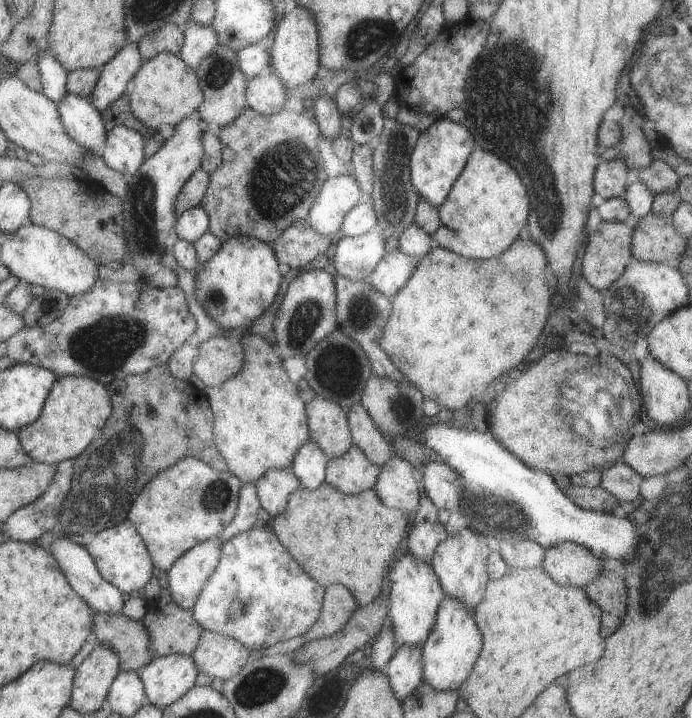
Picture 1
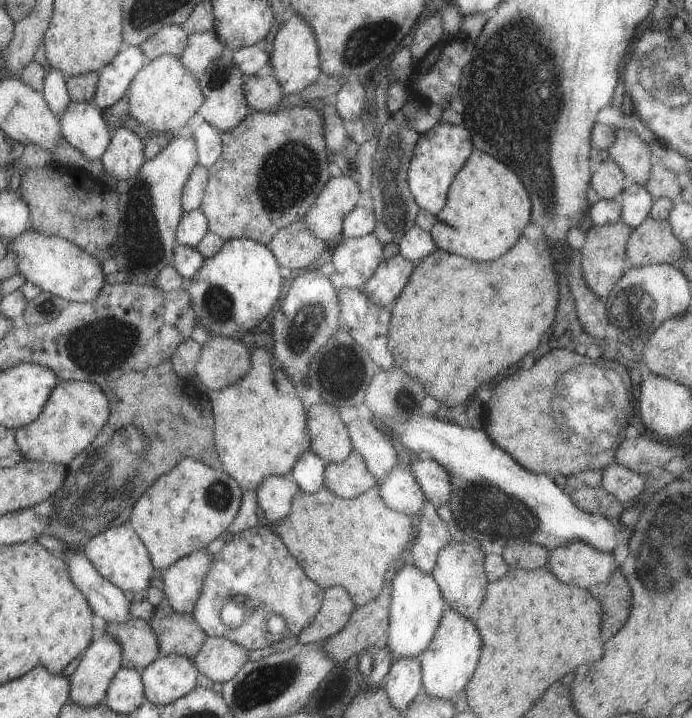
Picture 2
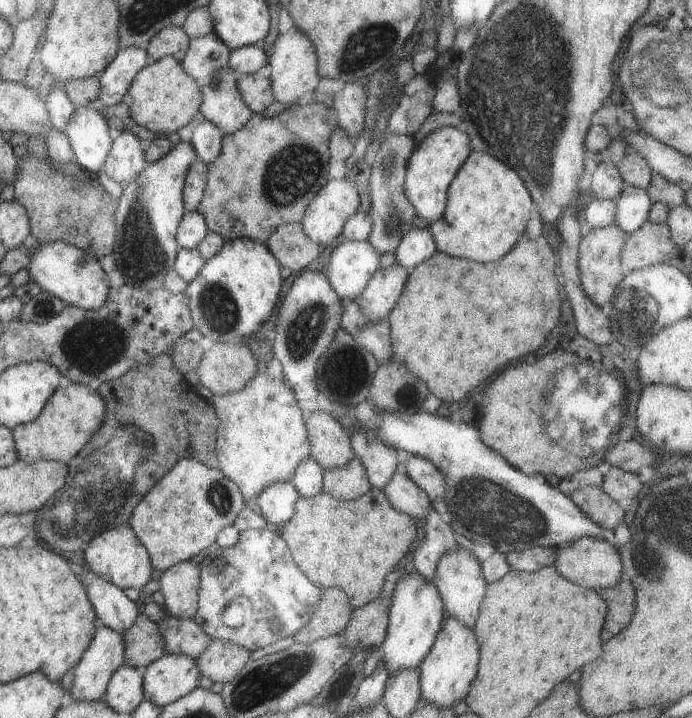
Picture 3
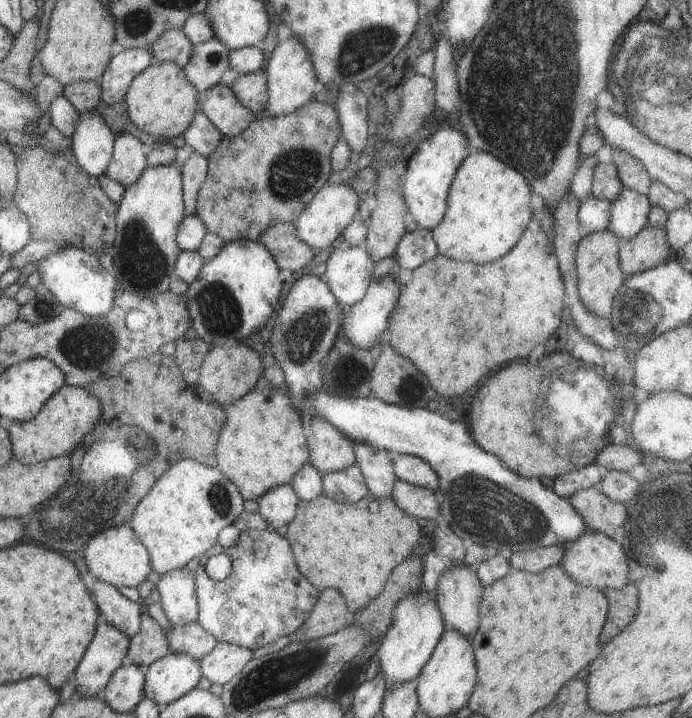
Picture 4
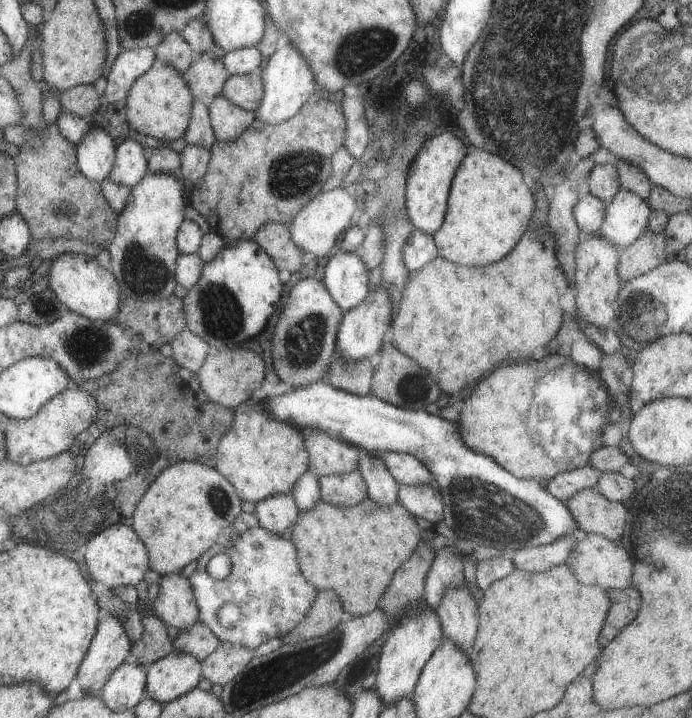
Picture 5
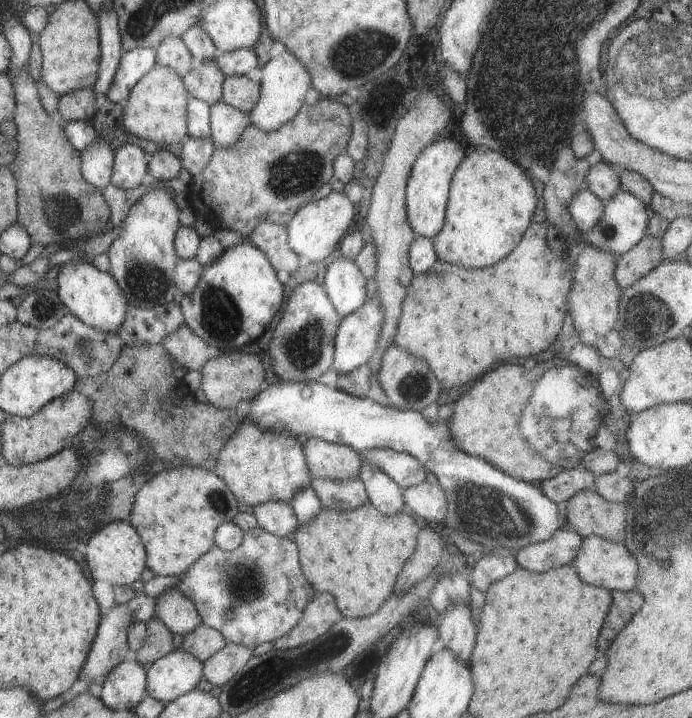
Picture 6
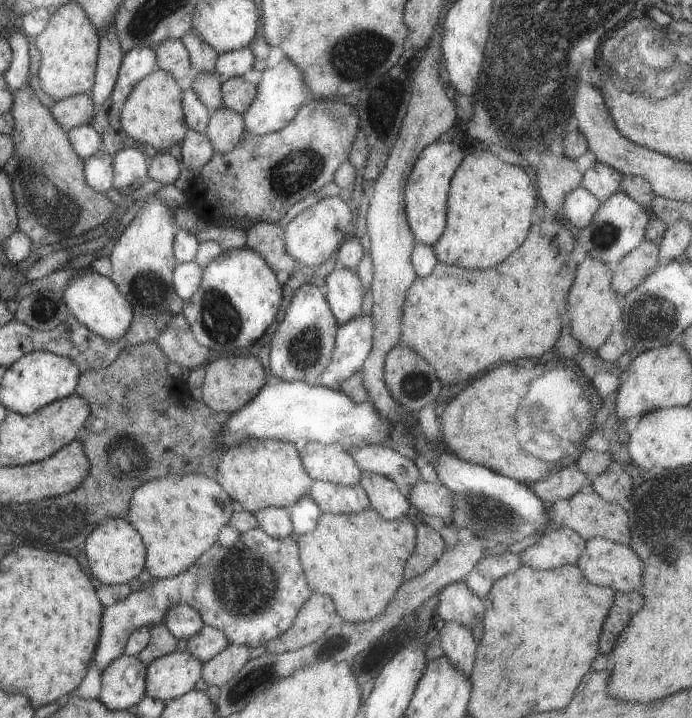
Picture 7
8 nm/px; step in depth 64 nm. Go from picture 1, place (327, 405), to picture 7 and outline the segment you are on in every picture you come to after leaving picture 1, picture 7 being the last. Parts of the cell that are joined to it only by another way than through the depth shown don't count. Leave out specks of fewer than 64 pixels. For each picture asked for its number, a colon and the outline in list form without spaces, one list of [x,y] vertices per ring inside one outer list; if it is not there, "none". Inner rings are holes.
2: [[[311,406],[307,410],[307,432],[311,438],[309,452],[327,466],[341,464],[353,452],[347,426],[343,426],[339,416],[325,406]]]
3: [[[311,412],[305,420],[309,458],[313,458],[325,470],[347,466],[355,458],[351,448],[351,434],[325,412]]]
4: [[[309,422],[305,446],[309,452],[309,466],[321,476],[347,470],[355,464],[355,444],[343,438],[343,434],[331,430],[325,422]]]
5: [[[305,432],[303,438],[303,448],[309,460],[309,474],[313,478],[357,472],[359,450],[355,450],[353,446],[331,440],[317,432]]]
6: [[[305,440],[303,448],[303,464],[309,472],[309,480],[335,480],[335,482],[349,482],[359,478],[359,458],[347,446],[327,444],[319,440]]]
7: [[[309,442],[305,446],[299,446],[297,452],[305,474],[313,482],[331,482],[351,488],[361,480],[361,468],[353,462],[343,444],[323,446]]]

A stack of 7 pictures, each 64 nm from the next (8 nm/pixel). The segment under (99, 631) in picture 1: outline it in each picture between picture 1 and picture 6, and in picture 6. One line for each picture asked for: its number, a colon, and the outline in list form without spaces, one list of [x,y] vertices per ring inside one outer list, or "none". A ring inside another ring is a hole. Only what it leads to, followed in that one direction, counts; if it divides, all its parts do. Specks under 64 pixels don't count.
2: [[[131,618],[121,626],[107,624],[105,630],[121,644],[121,668],[145,670],[161,656],[155,630],[141,618]]]
3: [[[139,614],[135,626],[123,634],[123,644],[125,644],[123,666],[147,668],[151,666],[151,662],[165,654],[159,624],[149,620],[145,614]]]
4: [[[143,614],[139,632],[129,638],[129,650],[123,654],[125,666],[151,666],[155,660],[169,654],[169,642],[167,632],[161,630],[157,620]]]
5: [[[151,614],[141,618],[143,634],[131,644],[131,650],[125,658],[125,664],[135,664],[139,668],[149,668],[155,660],[173,652],[173,640],[167,636],[167,628]]]
6: [[[151,620],[147,622],[147,638],[143,646],[135,654],[127,654],[127,658],[139,662],[141,666],[151,666],[155,660],[171,654],[173,650],[173,634],[167,632],[167,628],[159,620]]]

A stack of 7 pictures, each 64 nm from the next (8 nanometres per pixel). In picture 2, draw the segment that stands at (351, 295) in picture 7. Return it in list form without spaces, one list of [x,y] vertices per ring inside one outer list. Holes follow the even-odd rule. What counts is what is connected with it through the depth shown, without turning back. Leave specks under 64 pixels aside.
[[[373,234],[357,240],[339,238],[331,250],[331,262],[325,264],[321,272],[329,278],[337,292],[363,288],[383,262],[383,246],[377,238],[373,238]]]

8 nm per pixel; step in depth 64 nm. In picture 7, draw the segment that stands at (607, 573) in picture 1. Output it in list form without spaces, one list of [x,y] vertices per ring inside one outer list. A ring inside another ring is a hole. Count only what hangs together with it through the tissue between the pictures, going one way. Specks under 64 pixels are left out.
[[[629,592],[629,594],[615,594],[615,600],[611,604],[611,610],[603,622],[603,630],[597,642],[599,654],[609,654],[609,650],[615,646],[617,636],[625,628],[627,620],[643,606],[641,592]]]

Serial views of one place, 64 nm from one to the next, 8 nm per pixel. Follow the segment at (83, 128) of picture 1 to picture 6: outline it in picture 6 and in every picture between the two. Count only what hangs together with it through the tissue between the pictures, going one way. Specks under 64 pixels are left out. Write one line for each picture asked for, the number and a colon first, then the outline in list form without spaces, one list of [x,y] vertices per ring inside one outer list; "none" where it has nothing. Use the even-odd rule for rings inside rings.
2: [[[91,102],[69,104],[63,118],[59,118],[59,124],[61,136],[83,156],[85,162],[101,160],[113,138],[103,112]]]
3: [[[97,106],[77,108],[65,126],[75,162],[89,174],[97,174],[107,160],[115,132]]]
4: [[[93,114],[81,116],[75,134],[71,136],[71,152],[77,168],[89,178],[105,176],[111,162],[115,138],[109,128]]]
5: [[[91,128],[89,134],[85,134],[83,142],[77,146],[79,174],[87,182],[103,184],[105,180],[109,180],[113,160],[115,160],[115,144],[111,142],[111,138],[105,132]]]
6: [[[97,140],[87,152],[81,152],[81,176],[89,186],[105,190],[111,184],[113,154],[115,152],[111,152],[101,140]]]

